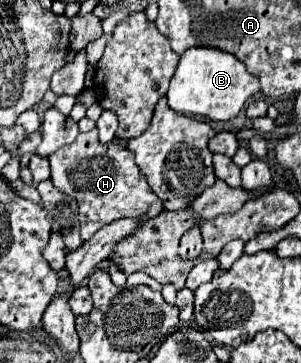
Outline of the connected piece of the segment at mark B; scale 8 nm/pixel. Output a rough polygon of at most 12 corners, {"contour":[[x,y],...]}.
{"contour":[[181,55],[167,103],[211,121],[237,117],[259,79],[235,55]]}

